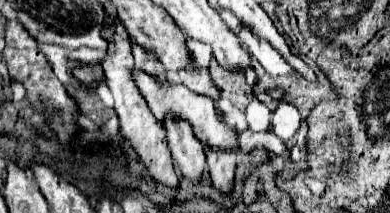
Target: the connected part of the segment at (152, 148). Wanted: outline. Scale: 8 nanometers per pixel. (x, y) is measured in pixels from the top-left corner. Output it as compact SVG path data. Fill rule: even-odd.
M113 16L105 18L105 26L103 26L103 38L107 40L107 52L101 60L101 68L105 72L107 78L107 86L113 92L115 98L115 112L119 116L119 124L121 124L121 134L131 142L131 146L135 148L137 156L141 158L141 162L147 166L149 174L161 182L161 184L179 184L179 176L175 174L173 162L171 162L171 154L169 154L169 146L165 142L165 130L161 128L163 124L157 122L157 118L151 114L143 94L139 92L135 80L133 80L133 68L135 68L135 60L133 60L133 52L131 52L131 40L127 36L125 30L115 30L111 32L109 26L113 24Z

